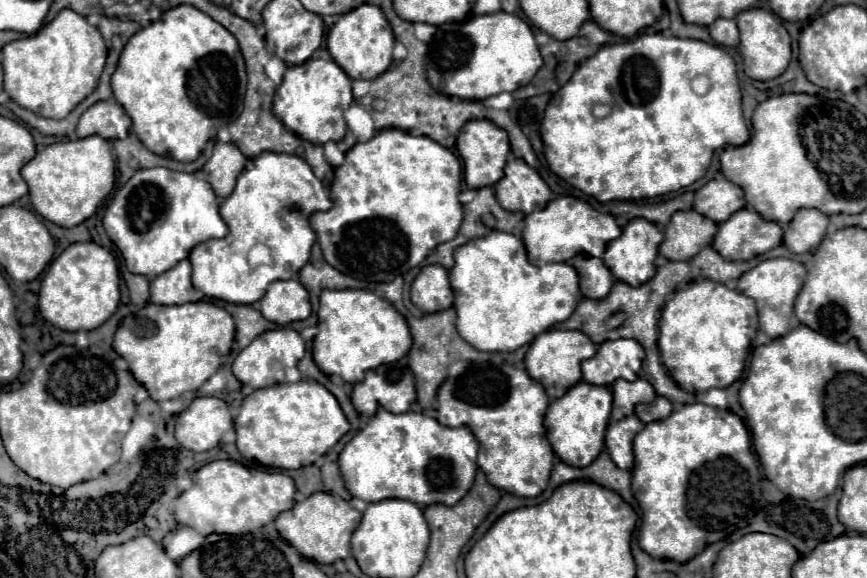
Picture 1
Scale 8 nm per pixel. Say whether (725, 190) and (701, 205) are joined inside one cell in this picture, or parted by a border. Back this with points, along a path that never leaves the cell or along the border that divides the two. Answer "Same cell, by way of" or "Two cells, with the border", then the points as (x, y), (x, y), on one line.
Same cell, by way of (716, 201)

